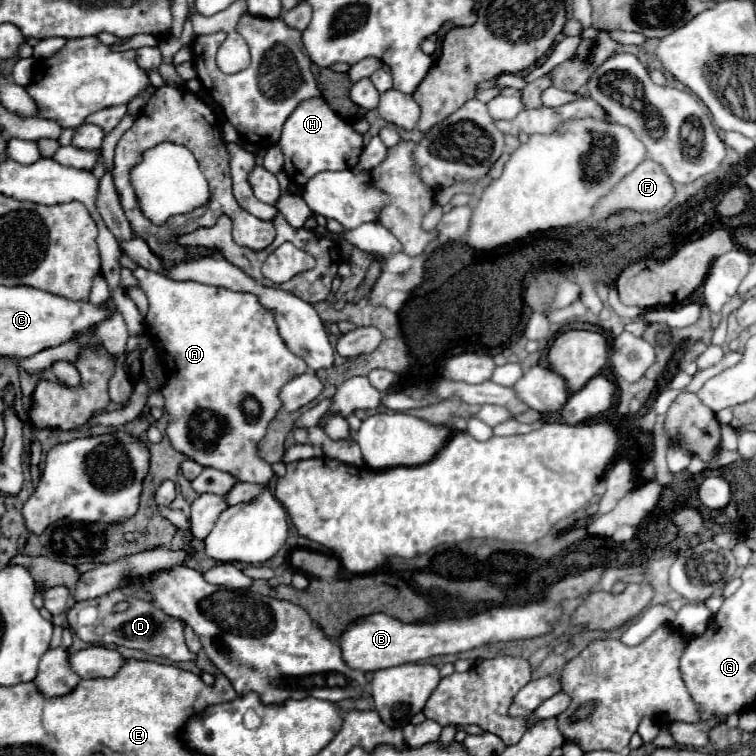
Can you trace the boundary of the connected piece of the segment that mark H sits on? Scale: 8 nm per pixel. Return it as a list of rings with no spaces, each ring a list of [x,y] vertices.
[[[313,98],[313,100],[303,100],[297,106],[297,110],[289,116],[289,120],[283,126],[283,136],[279,140],[279,146],[285,164],[293,166],[291,180],[297,186],[303,186],[307,180],[311,180],[315,174],[323,170],[355,168],[363,150],[363,136],[357,134],[347,122],[343,122],[327,106],[327,102],[321,102],[321,98]]]

